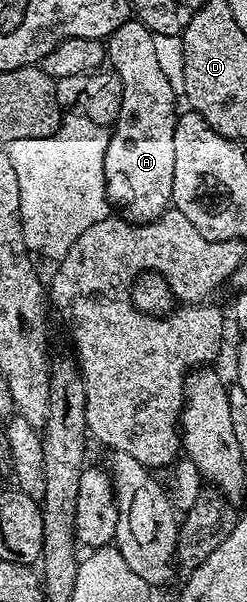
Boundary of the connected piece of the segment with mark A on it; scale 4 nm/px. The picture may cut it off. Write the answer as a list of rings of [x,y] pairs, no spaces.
[[[131,17],[123,25],[119,25],[119,29],[115,29],[110,33],[107,40],[107,63],[114,75],[119,77],[119,81],[123,85],[123,105],[119,105],[119,117],[116,123],[112,124],[111,134],[109,136],[109,144],[107,145],[107,153],[105,154],[105,164],[103,165],[103,173],[105,174],[105,192],[109,198],[110,208],[120,218],[127,220],[128,223],[153,223],[157,218],[170,210],[173,202],[173,182],[175,181],[175,125],[177,124],[177,116],[179,114],[179,96],[171,89],[171,81],[167,81],[163,68],[159,66],[159,61],[155,54],[155,41],[153,40],[153,32],[149,28],[141,24],[140,19]]]

